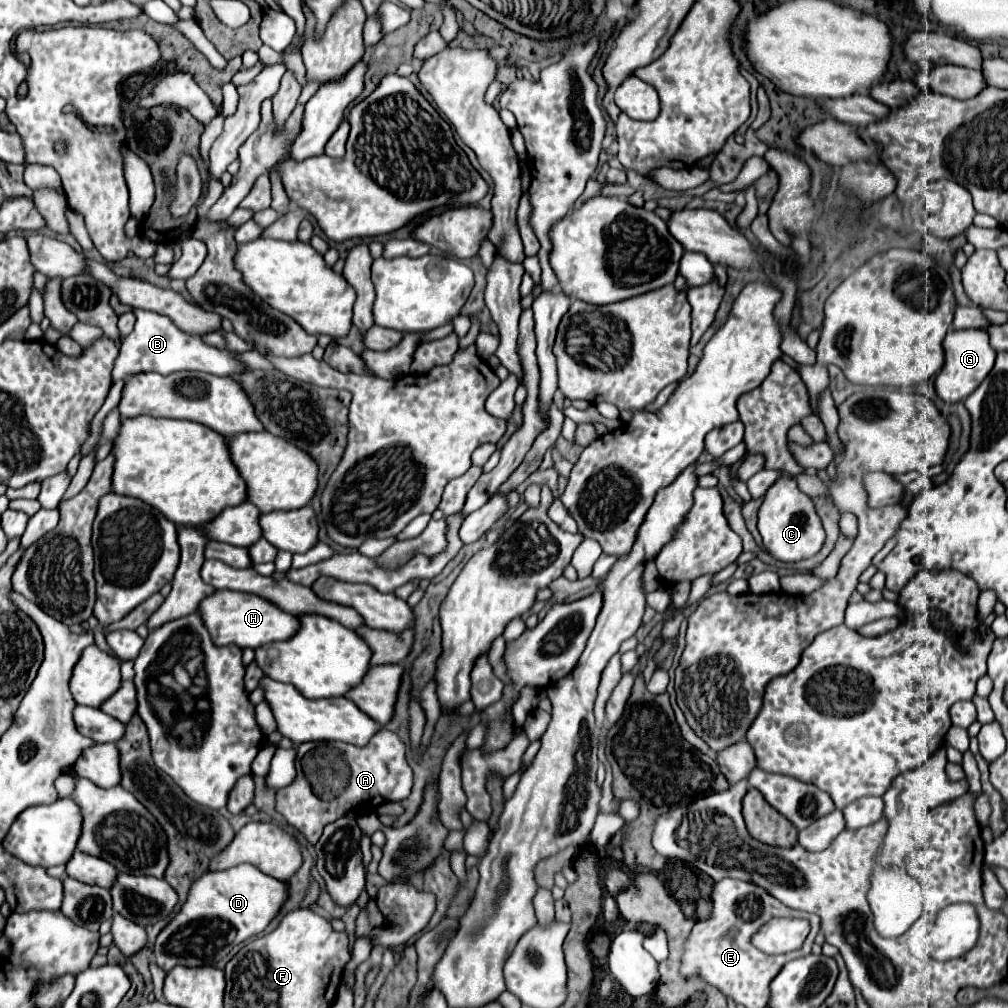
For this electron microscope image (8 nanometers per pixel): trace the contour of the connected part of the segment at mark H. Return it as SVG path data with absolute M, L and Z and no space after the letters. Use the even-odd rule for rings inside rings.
M216 591L214 595L206 597L198 613L204 619L206 629L210 631L214 643L234 643L238 647L252 647L258 649L268 643L276 641L288 641L300 631L300 617L282 611L272 601L254 595L254 593L240 593L240 591Z

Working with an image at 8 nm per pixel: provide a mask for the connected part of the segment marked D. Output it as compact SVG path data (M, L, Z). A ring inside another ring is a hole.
M254 865L208 871L192 883L182 911L164 931L160 931L154 945L154 959L164 971L170 971L176 965L216 965L232 947L262 933L288 901L288 895L288 883L258 871Z

